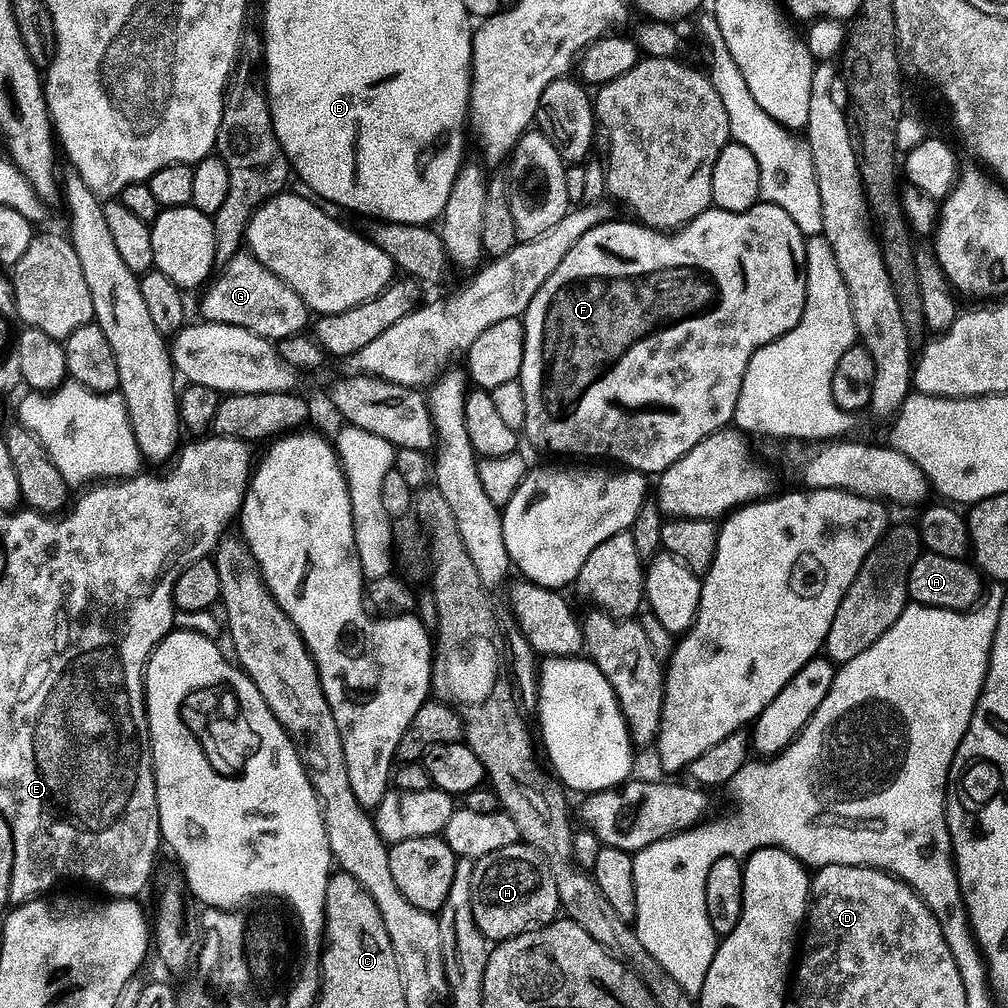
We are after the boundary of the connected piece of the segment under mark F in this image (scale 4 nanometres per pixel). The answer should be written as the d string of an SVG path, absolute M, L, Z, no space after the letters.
M761 202L745 212L727 212L713 206L697 220L686 224L685 228L661 235L664 237L660 240L660 249L648 248L644 252L650 266L640 268L640 260L636 257L635 236L639 234L641 225L636 224L605 222L583 234L525 310L522 317L524 361L519 378L522 394L525 395L522 436L527 443L529 440L534 447L541 448L544 452L553 452L556 456L613 460L616 463L613 465L641 472L648 478L656 478L678 463L684 455L688 455L704 439L727 429L735 421L742 382L754 354L758 354L758 350L774 343L778 338L790 334L790 330L794 330L794 326L802 322L802 314L808 301L808 245L806 237L790 214L776 205Z

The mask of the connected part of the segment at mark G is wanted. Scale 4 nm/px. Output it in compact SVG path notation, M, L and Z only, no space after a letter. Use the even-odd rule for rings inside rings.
M244 252L236 256L220 273L220 278L209 285L202 300L201 316L207 323L220 323L248 329L269 341L279 342L288 337L301 335L307 328L310 313L302 302L301 296L284 280L278 278L268 268L258 263L251 253Z

